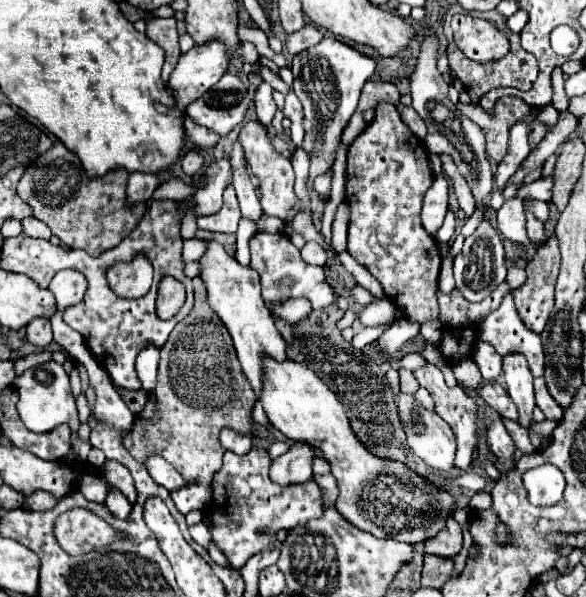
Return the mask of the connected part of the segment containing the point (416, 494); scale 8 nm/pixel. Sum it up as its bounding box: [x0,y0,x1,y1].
[259,356,455,542]

